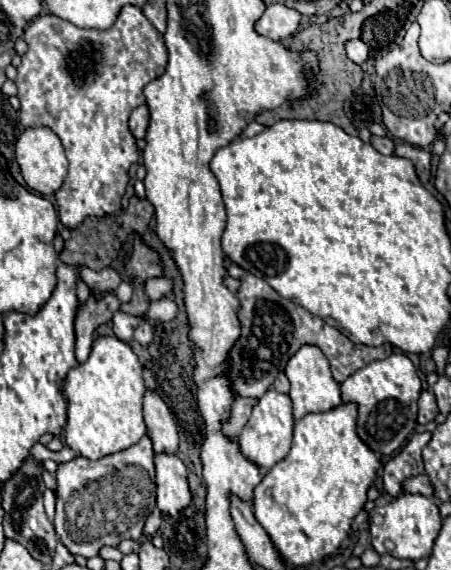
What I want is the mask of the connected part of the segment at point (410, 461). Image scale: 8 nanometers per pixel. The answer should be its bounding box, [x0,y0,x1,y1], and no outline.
[384,432,432,496]

